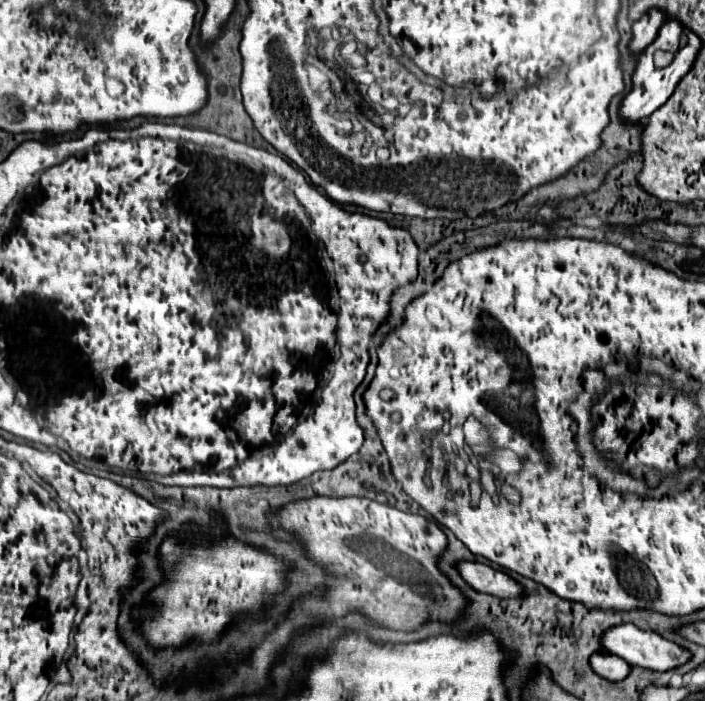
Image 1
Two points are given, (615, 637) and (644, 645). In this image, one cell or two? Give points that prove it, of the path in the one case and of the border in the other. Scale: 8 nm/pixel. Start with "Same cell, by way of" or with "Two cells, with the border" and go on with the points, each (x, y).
Same cell, by way of (629, 635)

